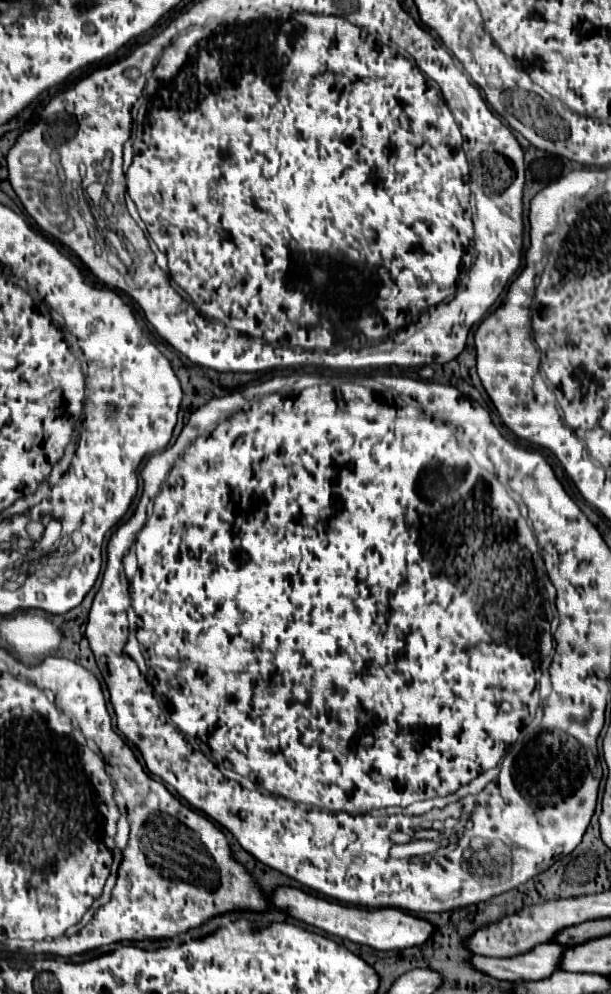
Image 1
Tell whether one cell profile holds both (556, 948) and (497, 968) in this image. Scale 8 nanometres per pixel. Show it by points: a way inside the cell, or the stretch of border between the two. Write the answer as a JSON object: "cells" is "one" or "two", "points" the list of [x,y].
{"cells":"one","points":[[527,960]]}

